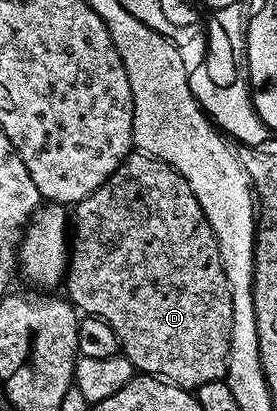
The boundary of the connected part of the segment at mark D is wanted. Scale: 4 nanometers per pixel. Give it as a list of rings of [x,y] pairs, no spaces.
[[[128,155],[127,159],[119,165],[119,169],[95,193],[85,197],[80,204],[74,205],[73,236],[75,232],[75,241],[72,244],[70,241],[69,244],[69,271],[65,276],[68,292],[66,295],[80,313],[99,317],[115,331],[122,355],[131,361],[132,369],[178,384],[180,388],[195,390],[205,382],[222,380],[227,374],[227,355],[233,330],[233,302],[221,262],[219,243],[187,179],[180,172],[175,171],[170,164],[156,160],[153,156],[135,155]]]

